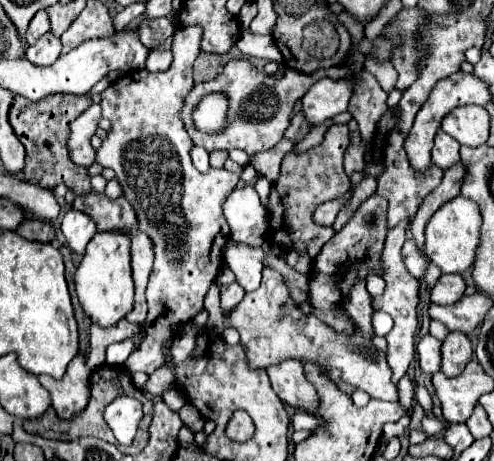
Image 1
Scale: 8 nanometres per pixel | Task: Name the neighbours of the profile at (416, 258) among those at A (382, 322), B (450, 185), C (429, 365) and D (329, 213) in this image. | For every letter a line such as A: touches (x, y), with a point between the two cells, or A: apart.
A: apart
B: touches (415, 243)
C: apart
D: apart

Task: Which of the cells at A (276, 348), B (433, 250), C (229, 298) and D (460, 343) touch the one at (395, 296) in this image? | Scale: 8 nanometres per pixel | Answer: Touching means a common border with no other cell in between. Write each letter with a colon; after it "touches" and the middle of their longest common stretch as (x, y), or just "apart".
A: touches (390, 368)
B: apart
C: apart
D: apart

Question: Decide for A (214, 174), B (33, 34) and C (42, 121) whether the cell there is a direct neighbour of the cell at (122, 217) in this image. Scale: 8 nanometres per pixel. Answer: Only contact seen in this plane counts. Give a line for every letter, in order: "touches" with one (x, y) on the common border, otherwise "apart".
A: touches (134, 211)
B: apart
C: touches (84, 193)

